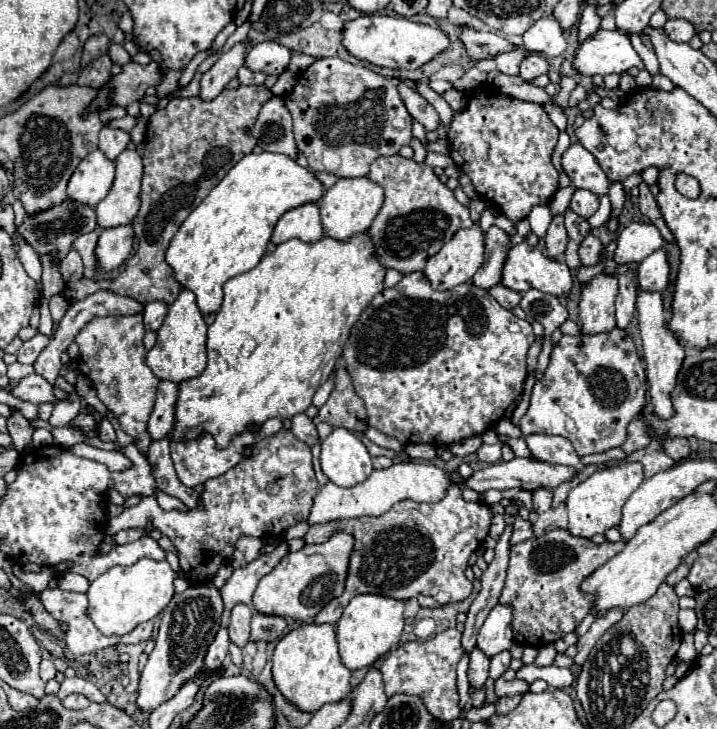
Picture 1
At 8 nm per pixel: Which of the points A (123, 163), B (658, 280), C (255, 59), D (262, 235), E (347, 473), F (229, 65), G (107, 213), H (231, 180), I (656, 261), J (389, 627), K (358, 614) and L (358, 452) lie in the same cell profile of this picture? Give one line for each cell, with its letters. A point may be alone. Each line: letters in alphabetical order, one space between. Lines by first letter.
A G
B I
C
D H
E L
F
J K

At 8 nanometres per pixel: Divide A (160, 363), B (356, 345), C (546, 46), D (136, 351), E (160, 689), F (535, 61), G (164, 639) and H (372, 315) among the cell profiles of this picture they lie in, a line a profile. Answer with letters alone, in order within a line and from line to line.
A
B H
C
D
E G
F

